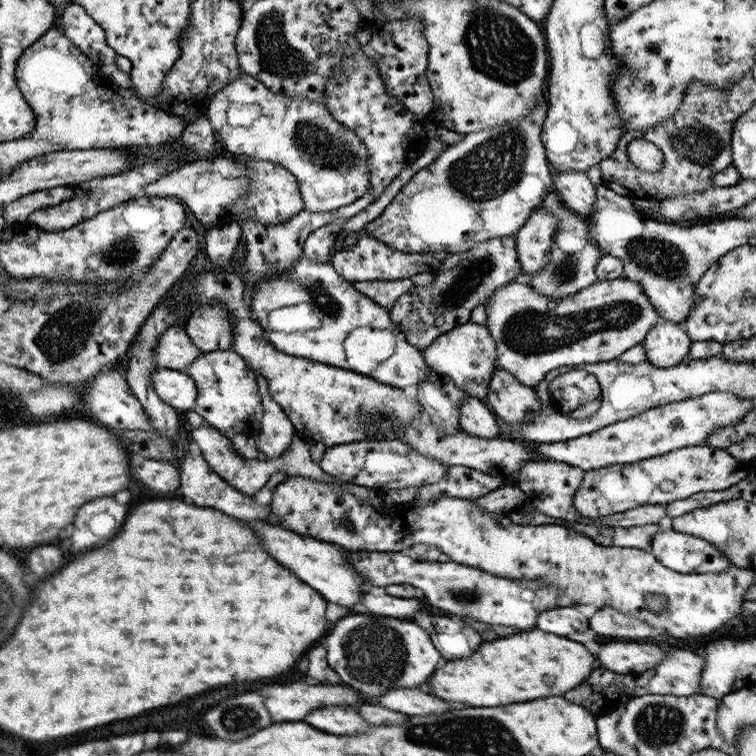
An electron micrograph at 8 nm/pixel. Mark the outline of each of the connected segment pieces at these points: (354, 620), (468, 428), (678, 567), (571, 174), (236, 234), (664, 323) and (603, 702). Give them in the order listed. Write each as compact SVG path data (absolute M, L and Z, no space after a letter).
M352 614L346 618L340 618L334 624L334 630L326 636L326 650L328 650L328 665L332 666L340 674L339 683L346 682L348 687L360 692L362 696L384 695L394 688L412 688L426 678L430 678L442 660L440 652L432 644L430 634L422 629L412 619L399 619L386 616L362 616Z
M468 394L460 405L460 425L466 433L482 438L494 438L503 433L490 406L482 399Z
M660 530L649 551L662 564L682 574L720 574L734 563L712 543L694 535Z
M564 171L556 176L552 189L559 196L563 206L584 218L595 210L597 193L587 172Z
M229 221L222 227L208 229L205 252L216 267L226 269L230 258L236 252L236 246L242 240L243 231L236 222Z
M662 319L641 342L646 360L656 367L669 367L682 362L692 343L684 324Z
M596 668L586 682L578 688L564 694L570 702L578 702L580 706L594 710L594 718L612 712L614 708L625 705L632 698L635 689L635 675L614 674L606 668Z

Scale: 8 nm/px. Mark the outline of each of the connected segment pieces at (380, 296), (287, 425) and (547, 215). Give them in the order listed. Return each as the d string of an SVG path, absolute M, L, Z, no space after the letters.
M410 279L354 282L354 287L360 293L368 296L368 298L371 298L386 310L392 309L398 298L401 298L402 294L410 290L413 285L413 281Z
M257 371L256 378L263 410L255 438L256 447L262 458L278 458L290 446L294 438L294 427L282 406L270 396L268 380Z
M537 210L514 236L522 273L534 275L548 264L558 222L554 212Z

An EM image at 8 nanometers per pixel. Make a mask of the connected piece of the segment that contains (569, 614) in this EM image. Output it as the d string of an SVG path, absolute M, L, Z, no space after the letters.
M557 606L552 610L541 612L536 621L538 628L558 636L568 636L570 632L586 632L588 618L580 614L573 606Z

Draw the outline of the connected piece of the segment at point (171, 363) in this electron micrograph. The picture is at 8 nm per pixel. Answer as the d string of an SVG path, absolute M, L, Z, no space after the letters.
M178 326L168 327L168 330L158 337L158 343L154 347L154 362L160 369L184 372L198 355L202 355L202 350Z

